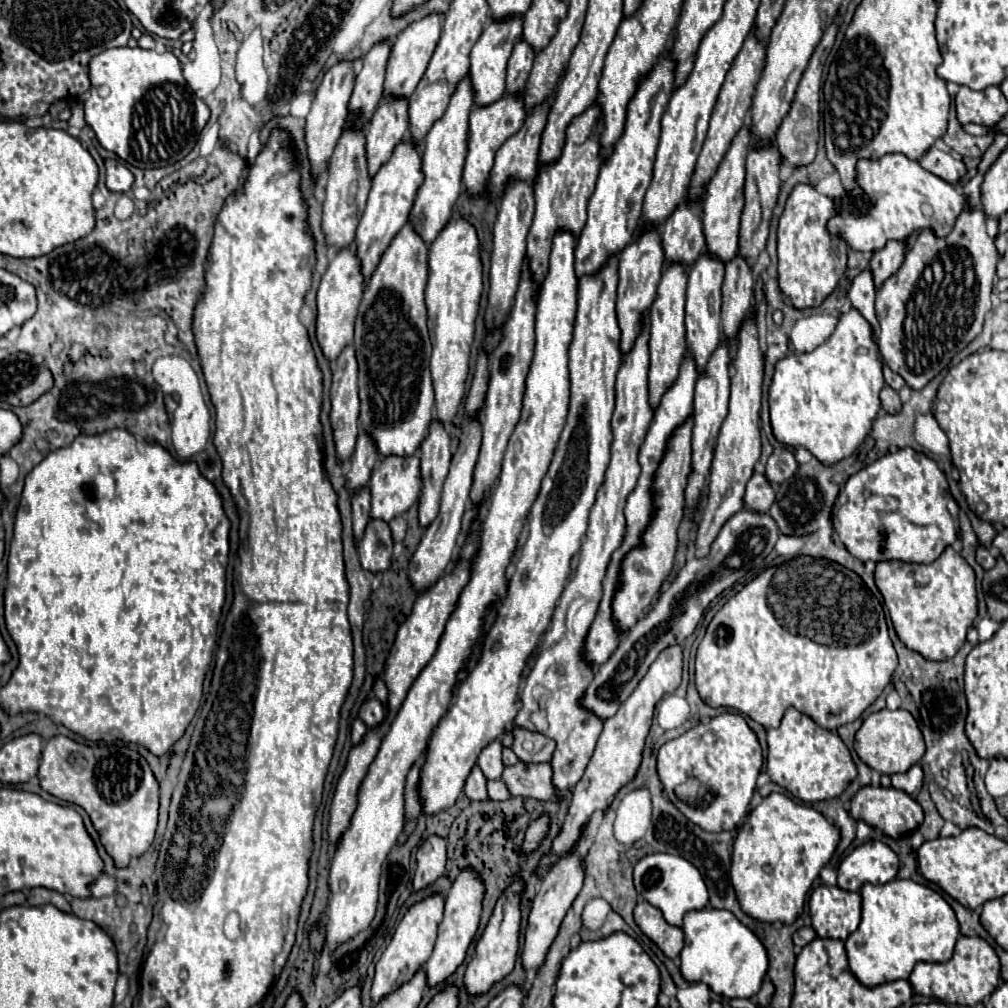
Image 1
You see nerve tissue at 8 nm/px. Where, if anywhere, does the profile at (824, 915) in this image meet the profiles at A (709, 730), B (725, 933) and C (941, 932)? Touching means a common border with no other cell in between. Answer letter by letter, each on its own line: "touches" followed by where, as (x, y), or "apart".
A: apart
B: apart
C: touches (860, 917)

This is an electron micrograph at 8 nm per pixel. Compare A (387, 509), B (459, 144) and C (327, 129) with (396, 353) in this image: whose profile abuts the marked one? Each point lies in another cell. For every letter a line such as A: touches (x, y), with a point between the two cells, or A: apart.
A: touches (398, 455)
B: touches (418, 233)
C: apart

